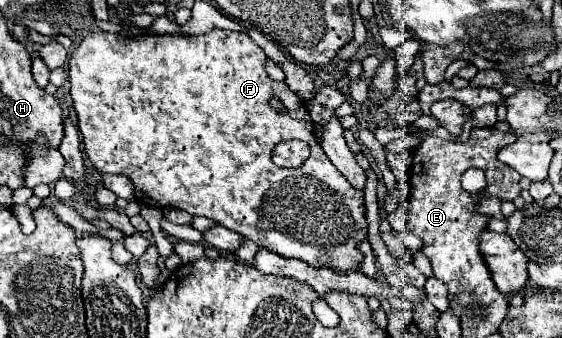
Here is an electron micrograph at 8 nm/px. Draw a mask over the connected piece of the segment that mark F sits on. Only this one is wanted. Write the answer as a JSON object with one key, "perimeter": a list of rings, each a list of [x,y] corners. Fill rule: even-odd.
{"perimeter":[[[213,29],[205,35],[139,35],[139,37],[119,37],[115,33],[105,33],[97,31],[87,35],[79,47],[71,53],[69,59],[69,81],[71,81],[71,97],[73,97],[73,107],[77,111],[79,119],[79,129],[85,137],[85,153],[89,161],[97,167],[99,173],[123,173],[127,175],[133,185],[135,185],[135,199],[141,205],[149,207],[177,207],[187,211],[189,215],[203,215],[213,219],[215,223],[255,241],[261,247],[267,247],[273,253],[279,253],[281,257],[295,257],[305,261],[311,267],[329,267],[335,273],[347,273],[351,269],[357,271],[357,267],[363,261],[363,253],[359,251],[359,243],[367,239],[367,211],[363,205],[363,193],[345,179],[335,167],[331,167],[331,161],[327,155],[323,155],[323,149],[319,147],[313,129],[315,123],[311,121],[311,115],[307,111],[307,103],[289,89],[287,83],[283,81],[273,81],[263,67],[263,49],[251,41],[249,35],[239,33],[239,31],[225,31],[225,29]],[[271,99],[279,99],[283,105],[283,111],[277,111],[271,107]],[[289,139],[301,139],[307,141],[311,147],[311,155],[307,161],[297,167],[297,169],[283,169],[273,165],[271,161],[271,151],[277,143],[289,141]],[[255,209],[257,223],[249,225],[249,213]]]}

